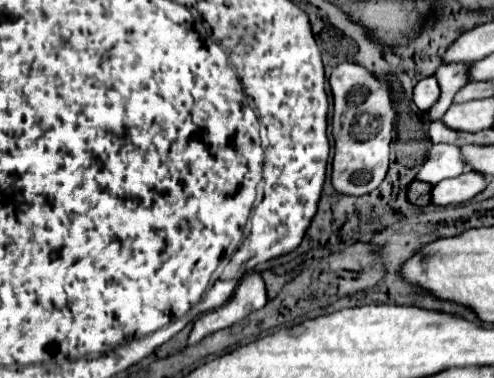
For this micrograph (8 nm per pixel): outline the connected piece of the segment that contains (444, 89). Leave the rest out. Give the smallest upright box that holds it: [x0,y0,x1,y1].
[427,64,467,122]

